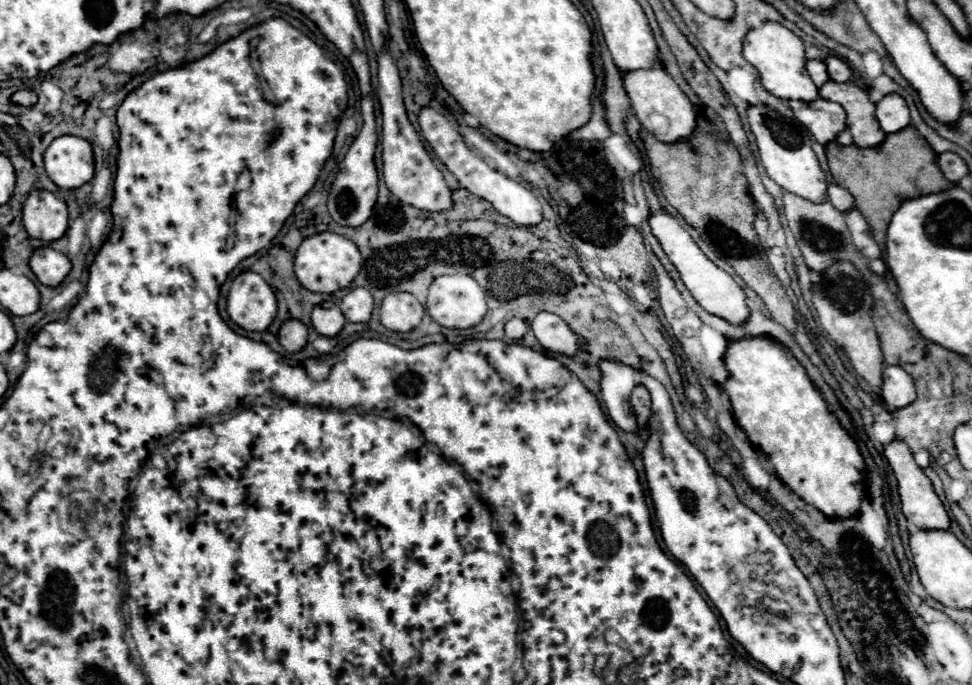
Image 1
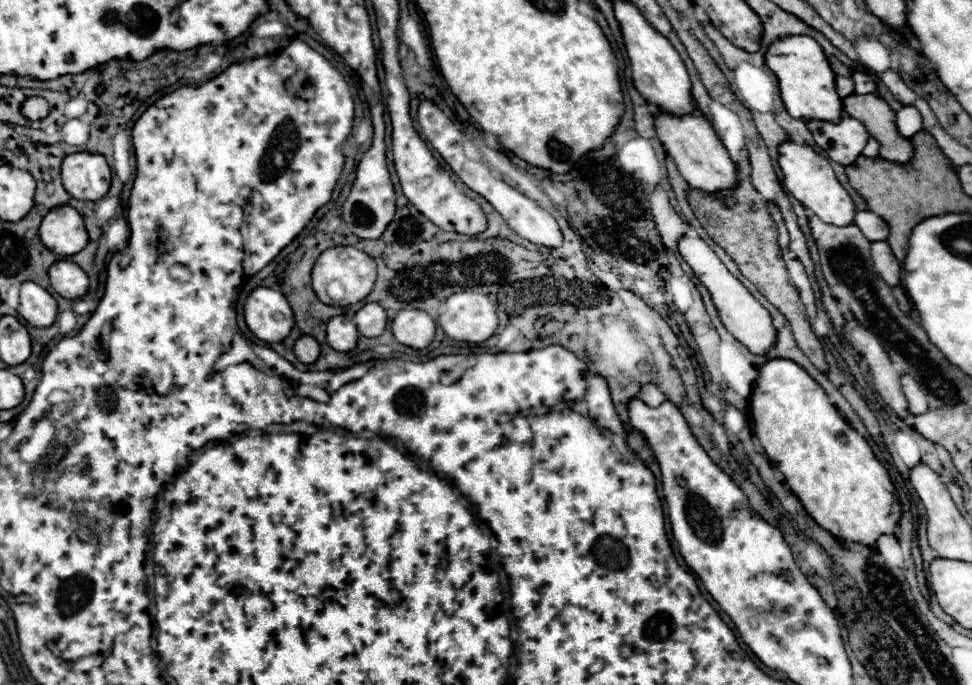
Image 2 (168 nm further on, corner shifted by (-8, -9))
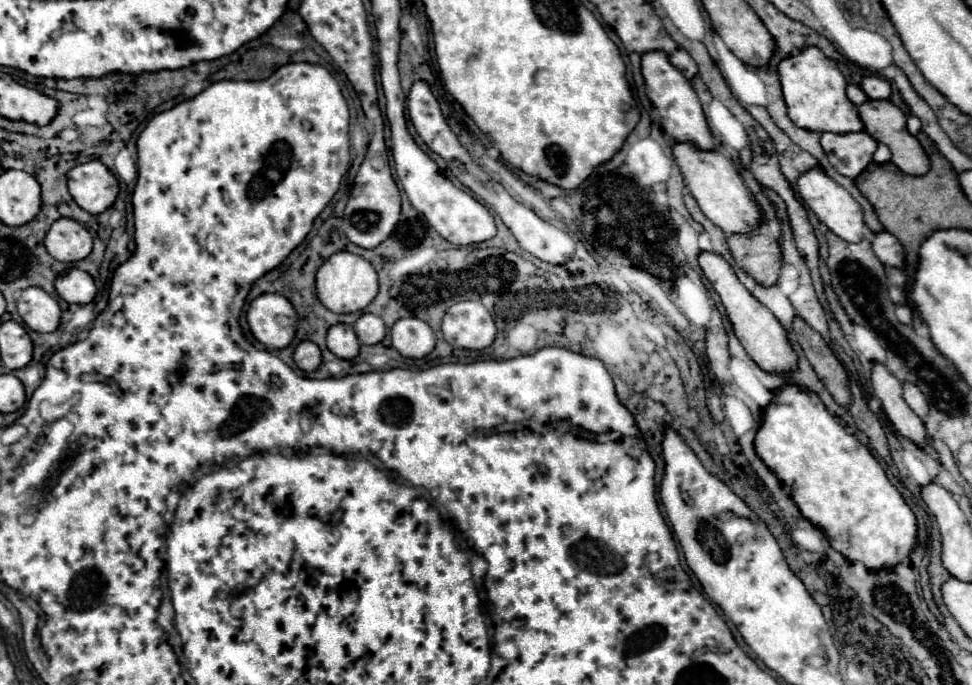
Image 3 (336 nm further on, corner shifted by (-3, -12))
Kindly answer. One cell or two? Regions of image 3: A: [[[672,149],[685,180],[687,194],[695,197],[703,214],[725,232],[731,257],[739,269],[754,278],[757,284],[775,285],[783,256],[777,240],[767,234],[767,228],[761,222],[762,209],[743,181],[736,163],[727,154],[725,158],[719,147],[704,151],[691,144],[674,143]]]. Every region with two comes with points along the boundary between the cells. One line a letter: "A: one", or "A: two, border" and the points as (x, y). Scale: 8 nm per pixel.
A: two, border (761, 222), (756, 230), (750, 234), (732, 233), (727, 235)

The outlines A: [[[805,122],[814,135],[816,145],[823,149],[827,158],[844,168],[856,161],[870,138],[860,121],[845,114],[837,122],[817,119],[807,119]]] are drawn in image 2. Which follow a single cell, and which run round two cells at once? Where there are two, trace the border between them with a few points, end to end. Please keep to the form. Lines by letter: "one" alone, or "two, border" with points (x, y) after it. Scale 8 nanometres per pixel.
A: one

